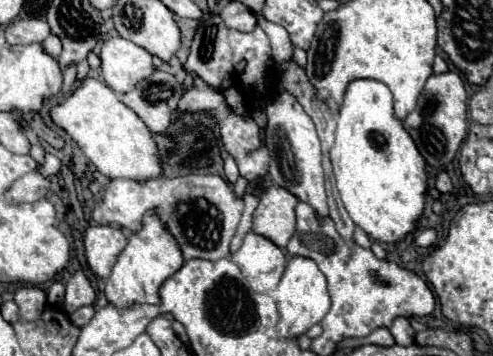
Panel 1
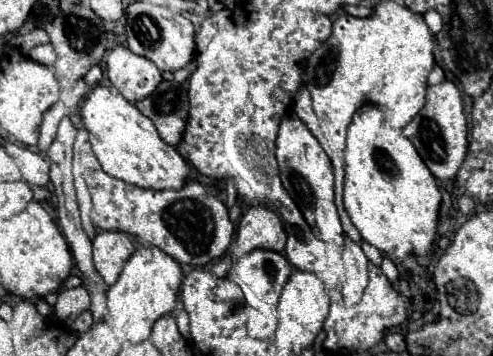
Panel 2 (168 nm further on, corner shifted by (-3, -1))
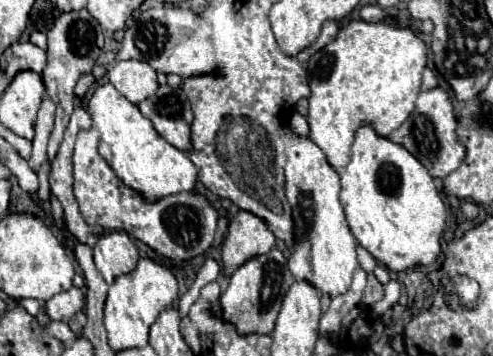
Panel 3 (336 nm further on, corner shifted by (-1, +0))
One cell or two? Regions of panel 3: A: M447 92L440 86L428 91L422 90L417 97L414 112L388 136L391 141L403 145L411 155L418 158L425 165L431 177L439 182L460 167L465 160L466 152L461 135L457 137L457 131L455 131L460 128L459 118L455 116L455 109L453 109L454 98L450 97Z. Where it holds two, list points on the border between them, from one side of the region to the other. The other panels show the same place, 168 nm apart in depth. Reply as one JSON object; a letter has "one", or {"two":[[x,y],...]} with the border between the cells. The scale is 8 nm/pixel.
{"A":"one"}

